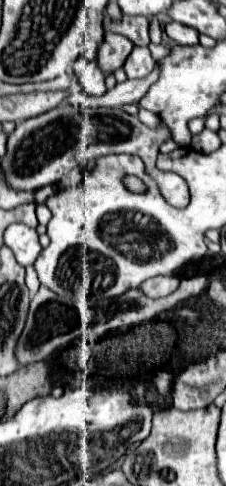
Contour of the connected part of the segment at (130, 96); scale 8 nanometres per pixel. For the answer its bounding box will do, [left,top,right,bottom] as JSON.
[80,64,160,108]

